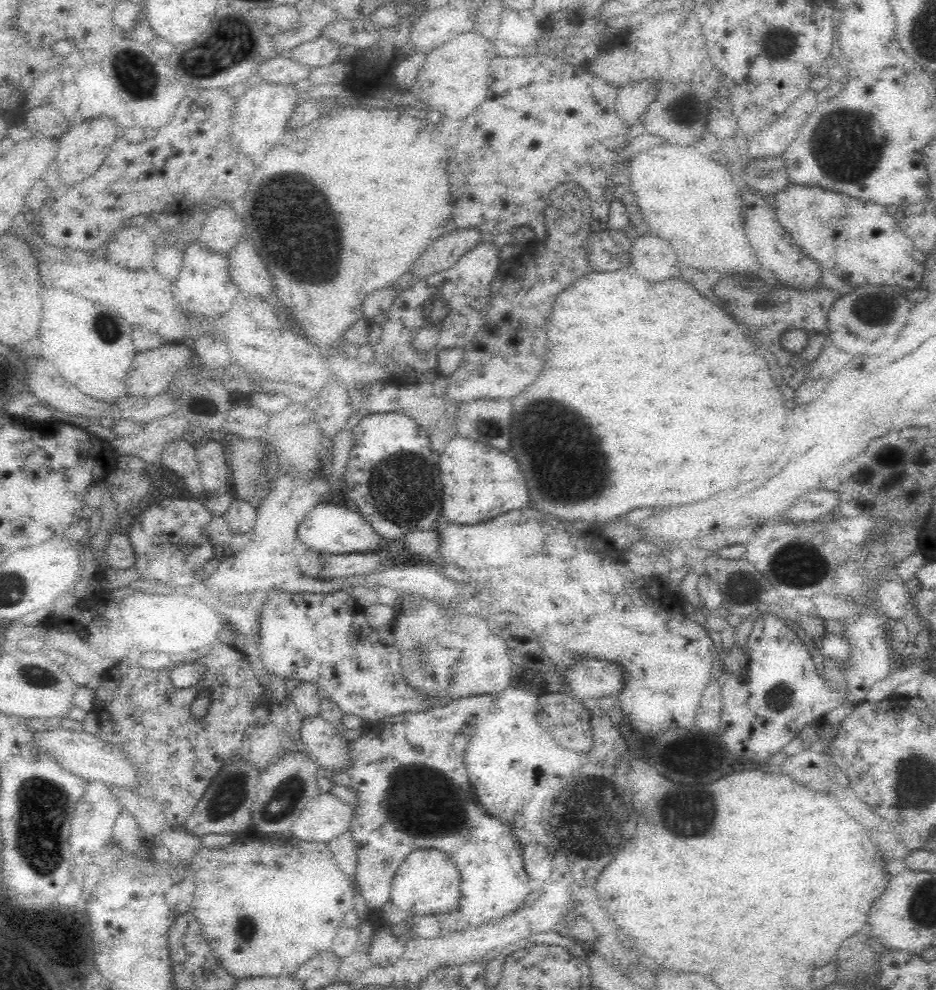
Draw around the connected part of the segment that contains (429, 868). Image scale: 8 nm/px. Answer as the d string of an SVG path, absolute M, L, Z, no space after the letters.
M416 849L404 858L391 882L391 901L399 919L452 910L460 896L460 874L452 858L438 850Z

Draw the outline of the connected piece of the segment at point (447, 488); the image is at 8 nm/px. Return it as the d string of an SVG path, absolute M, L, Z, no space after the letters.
M449 431L446 440L448 446L444 448L438 462L440 480L444 484L441 512L443 521L457 525L475 525L506 514L508 510L522 509L526 502L530 502L524 474L520 472L520 466L512 456Z

